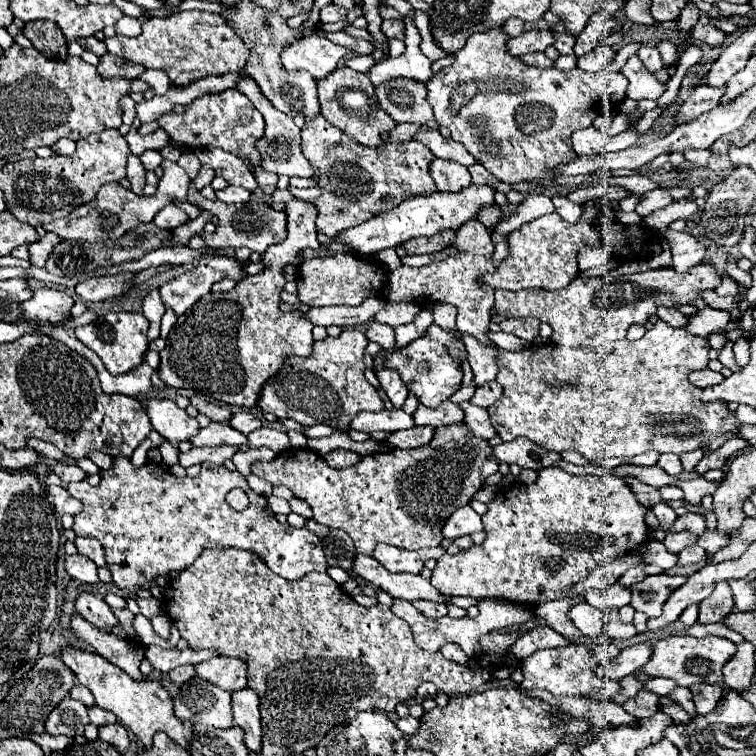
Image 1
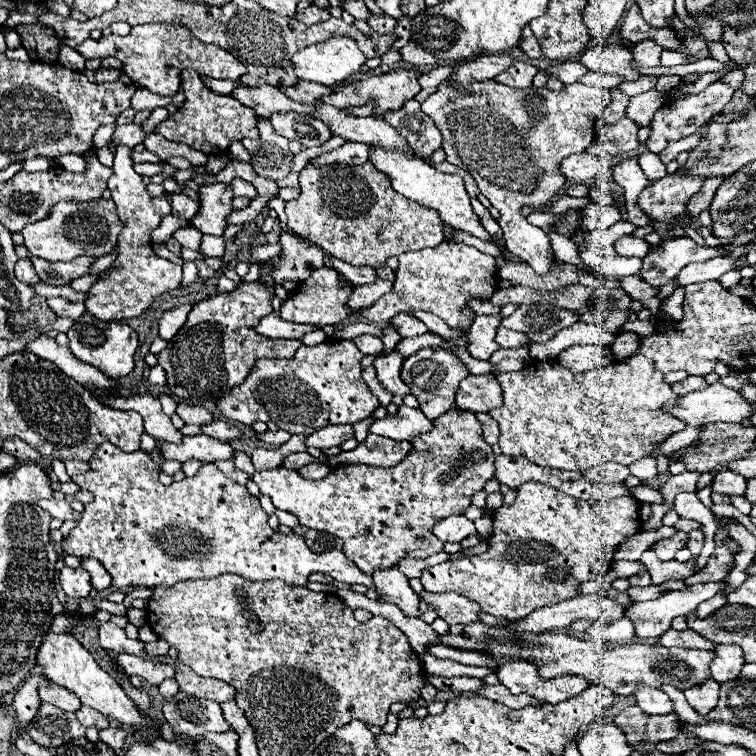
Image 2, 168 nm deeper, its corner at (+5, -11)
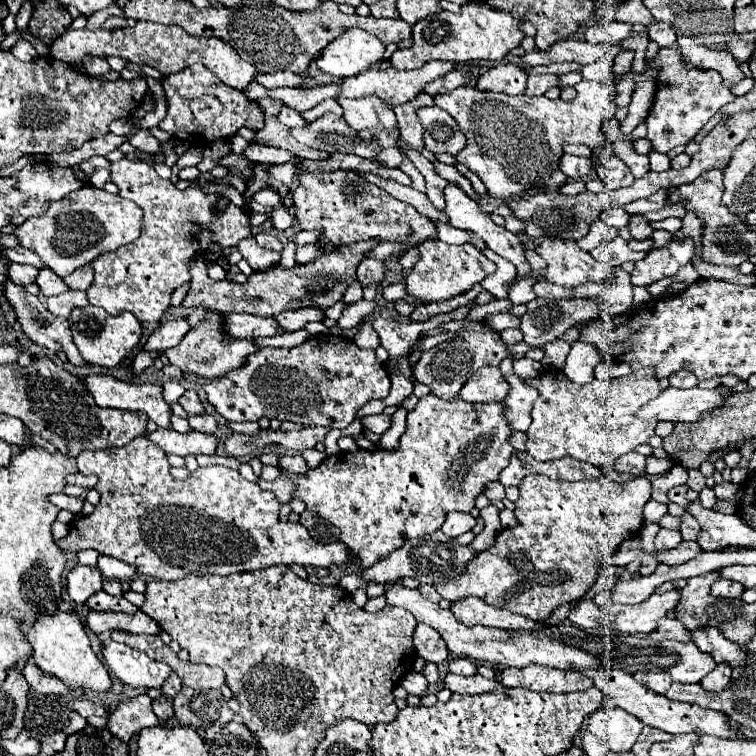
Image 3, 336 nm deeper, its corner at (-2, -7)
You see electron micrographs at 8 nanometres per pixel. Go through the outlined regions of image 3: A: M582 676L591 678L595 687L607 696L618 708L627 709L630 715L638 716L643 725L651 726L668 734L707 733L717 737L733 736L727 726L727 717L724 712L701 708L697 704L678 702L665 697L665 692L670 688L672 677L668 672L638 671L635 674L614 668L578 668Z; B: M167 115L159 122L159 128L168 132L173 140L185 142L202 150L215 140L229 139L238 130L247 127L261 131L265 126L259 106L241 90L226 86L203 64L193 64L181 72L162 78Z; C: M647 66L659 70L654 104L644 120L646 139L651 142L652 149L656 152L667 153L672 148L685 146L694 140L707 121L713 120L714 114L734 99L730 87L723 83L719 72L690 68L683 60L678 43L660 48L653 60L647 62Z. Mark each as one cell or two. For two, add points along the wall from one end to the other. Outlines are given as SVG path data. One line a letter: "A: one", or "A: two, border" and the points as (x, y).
A: two, border (632, 674), (652, 691), (664, 695)
B: one
C: one

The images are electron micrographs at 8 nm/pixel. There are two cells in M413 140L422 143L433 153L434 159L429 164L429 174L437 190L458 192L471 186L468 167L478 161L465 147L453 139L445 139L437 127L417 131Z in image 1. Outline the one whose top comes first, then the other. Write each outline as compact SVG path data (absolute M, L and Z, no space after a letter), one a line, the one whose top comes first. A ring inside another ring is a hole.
M437 127L417 131L413 140L425 145L433 153L434 158L450 159L467 168L478 163L476 158L473 158L473 155L470 155L469 151L457 141L450 138L445 139Z
M434 158L429 164L429 174L441 192L462 191L472 184L468 168L450 159Z

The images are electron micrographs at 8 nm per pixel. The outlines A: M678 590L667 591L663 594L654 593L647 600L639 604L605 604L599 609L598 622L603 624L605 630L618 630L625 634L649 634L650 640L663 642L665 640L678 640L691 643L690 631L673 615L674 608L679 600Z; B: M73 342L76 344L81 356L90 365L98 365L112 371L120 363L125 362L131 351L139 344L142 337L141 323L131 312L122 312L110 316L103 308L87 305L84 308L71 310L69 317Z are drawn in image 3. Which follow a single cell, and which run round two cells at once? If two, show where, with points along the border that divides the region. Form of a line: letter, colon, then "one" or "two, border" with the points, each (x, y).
A: two, border (670, 615), (664, 615), (657, 622), (655, 629), (648, 633)
B: one

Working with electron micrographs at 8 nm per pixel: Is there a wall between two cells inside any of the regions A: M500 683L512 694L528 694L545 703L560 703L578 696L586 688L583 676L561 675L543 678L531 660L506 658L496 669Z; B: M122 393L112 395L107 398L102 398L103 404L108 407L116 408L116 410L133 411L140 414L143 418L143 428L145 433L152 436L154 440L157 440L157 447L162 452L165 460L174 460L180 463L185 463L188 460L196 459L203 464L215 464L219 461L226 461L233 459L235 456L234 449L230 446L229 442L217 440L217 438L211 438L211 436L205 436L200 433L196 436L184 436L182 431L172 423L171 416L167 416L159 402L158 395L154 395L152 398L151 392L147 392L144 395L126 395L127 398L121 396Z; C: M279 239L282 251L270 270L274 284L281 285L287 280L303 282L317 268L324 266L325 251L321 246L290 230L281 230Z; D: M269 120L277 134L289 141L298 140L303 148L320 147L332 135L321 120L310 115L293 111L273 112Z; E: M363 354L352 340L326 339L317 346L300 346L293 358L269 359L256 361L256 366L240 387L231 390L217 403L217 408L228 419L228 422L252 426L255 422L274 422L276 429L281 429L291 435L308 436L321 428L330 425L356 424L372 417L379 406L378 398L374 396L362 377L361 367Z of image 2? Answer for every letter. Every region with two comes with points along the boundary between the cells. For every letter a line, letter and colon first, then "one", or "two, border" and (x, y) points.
A: one
B: two, border (184, 436), (179, 444), (157, 441)
C: one
D: one
E: one

